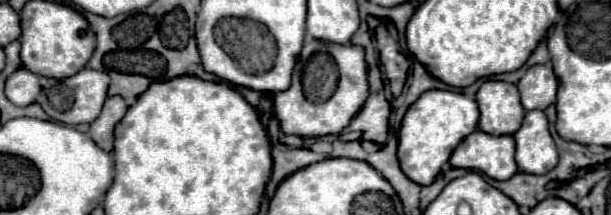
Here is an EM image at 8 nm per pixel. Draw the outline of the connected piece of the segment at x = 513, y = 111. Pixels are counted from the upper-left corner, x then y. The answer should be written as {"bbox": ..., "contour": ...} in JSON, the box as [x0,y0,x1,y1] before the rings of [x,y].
{"bbox":[477,80,525,136],"contour":[[[487,80],[477,92],[477,104],[481,110],[479,128],[493,136],[515,134],[525,116],[519,90],[509,82]]]}

